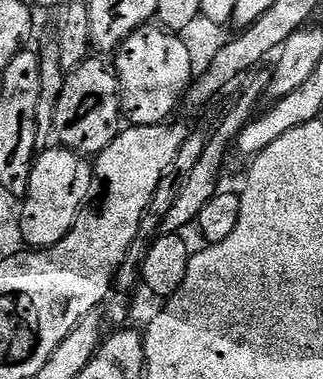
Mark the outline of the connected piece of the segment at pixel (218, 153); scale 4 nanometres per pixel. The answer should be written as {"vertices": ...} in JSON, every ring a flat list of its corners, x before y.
{"vertices":[[257,68,252,71,249,83,241,90,241,95,234,102,233,107,225,114,225,119,218,124,213,130,213,135,208,135,205,147,203,148,203,156,199,156,199,160,195,163,195,168,191,172,191,176,187,176,187,184,183,184,183,189,179,192,179,197,175,200,175,204,171,207,171,212,167,212,167,216,161,225,162,231,166,234,181,234,184,226,192,227,196,223,199,212,203,212,207,200,211,200,219,192,217,186,221,182,221,168,225,164,225,156,234,149,237,138,243,132,243,128,248,122,252,122,258,113,257,105,269,93,269,86,273,76,272,69]]}

